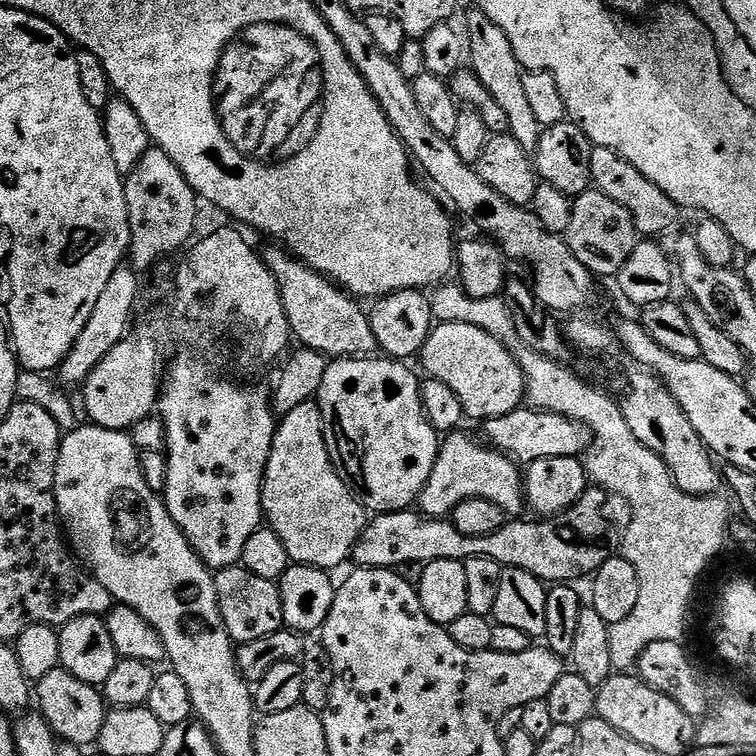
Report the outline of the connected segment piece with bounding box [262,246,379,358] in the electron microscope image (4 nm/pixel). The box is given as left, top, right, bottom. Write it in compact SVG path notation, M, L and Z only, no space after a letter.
M272 246L263 251L264 264L275 276L282 294L283 309L293 337L303 347L314 349L328 358L364 358L378 349L369 313L362 310L355 297L334 284L328 277L297 260L287 249Z

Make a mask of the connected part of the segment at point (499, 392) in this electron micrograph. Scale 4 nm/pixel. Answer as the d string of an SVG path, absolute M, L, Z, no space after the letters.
M437 323L423 346L420 362L431 379L445 382L457 394L469 421L493 420L525 403L526 381L515 354L494 334L486 334L473 324Z

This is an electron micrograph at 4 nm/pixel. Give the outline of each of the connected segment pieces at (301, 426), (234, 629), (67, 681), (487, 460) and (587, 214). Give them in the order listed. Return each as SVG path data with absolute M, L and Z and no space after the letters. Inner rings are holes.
M315 399L302 402L302 406L290 410L290 414L279 417L270 458L264 471L262 516L267 527L272 528L278 538L282 538L282 546L286 546L286 554L290 554L292 564L305 564L325 570L349 563L352 550L362 530L368 525L369 513L360 505L356 495L348 489L332 464Z
M242 566L221 568L215 573L215 577L222 622L233 645L254 642L258 638L266 638L266 634L274 634L284 628L282 598L277 581L258 578L258 574L250 574L250 570Z
M61 666L50 670L46 678L35 681L34 700L39 712L63 743L89 746L99 741L106 715L106 701L97 685L82 682L82 678L74 678L74 674Z
M457 430L443 437L434 470L430 470L430 478L420 492L418 508L425 516L444 518L468 498L494 502L494 506L498 506L512 518L519 517L526 508L524 482L517 461L496 451L487 443L479 444L474 437L467 436L464 430Z
M595 190L583 192L571 201L569 228L564 232L564 242L570 246L574 258L586 266L593 277L608 276L615 278L622 270L626 258L634 254L634 246L638 242L638 233L634 226L634 218L614 198L606 198L606 194Z

